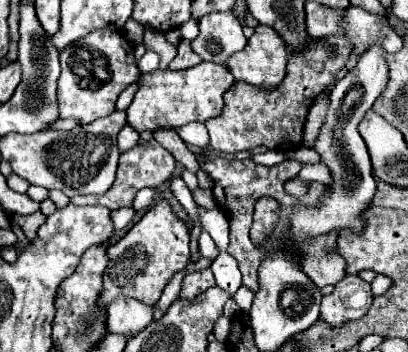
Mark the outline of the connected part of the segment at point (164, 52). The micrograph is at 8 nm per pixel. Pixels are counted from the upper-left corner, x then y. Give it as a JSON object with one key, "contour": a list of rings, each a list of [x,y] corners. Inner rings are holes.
{"contour":[[[145,26],[145,44],[149,50],[157,52],[161,56],[161,64],[159,68],[167,68],[167,64],[175,58],[175,52],[177,52],[177,46],[171,46],[165,36],[157,30],[153,30],[151,26]]]}

